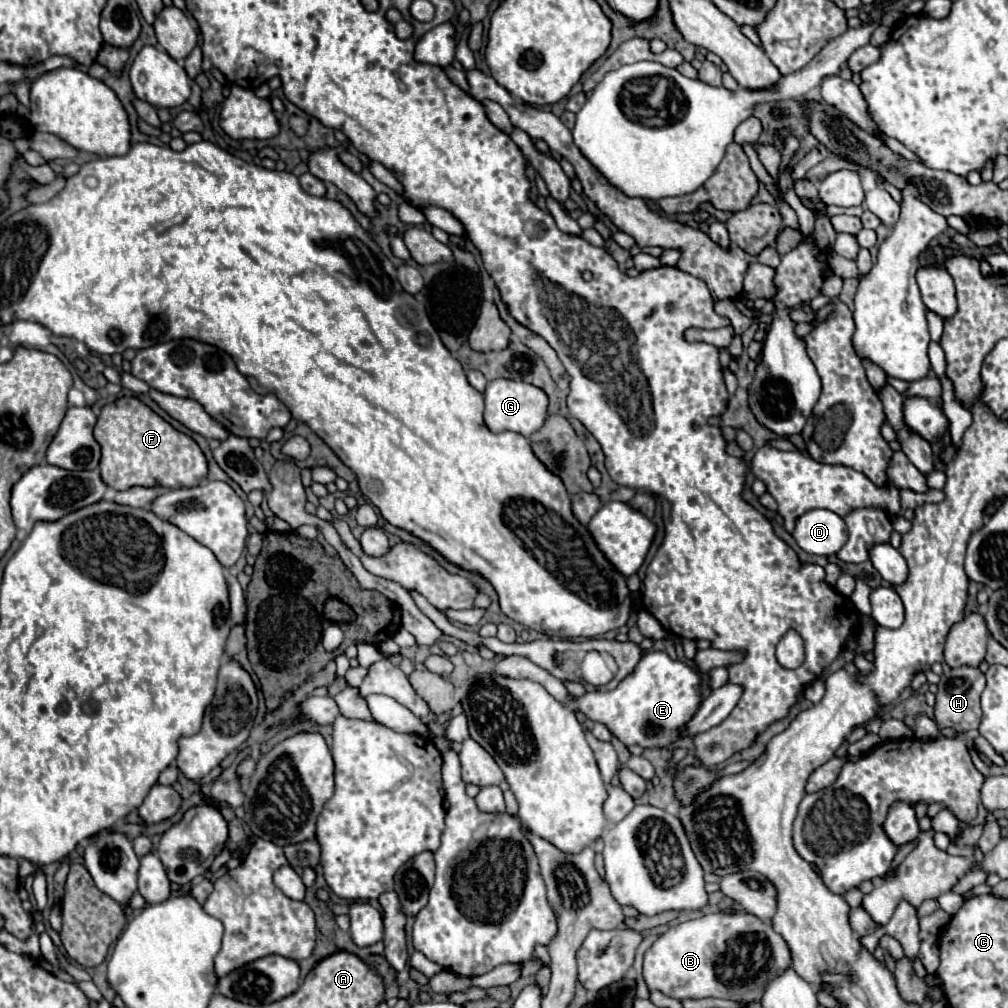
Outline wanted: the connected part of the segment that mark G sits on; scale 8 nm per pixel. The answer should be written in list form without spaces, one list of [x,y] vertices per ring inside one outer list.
[[[494,379],[488,383],[484,391],[486,399],[486,411],[484,411],[484,423],[490,431],[516,431],[524,437],[530,437],[548,417],[548,395],[530,383],[524,381],[512,381],[512,379]]]

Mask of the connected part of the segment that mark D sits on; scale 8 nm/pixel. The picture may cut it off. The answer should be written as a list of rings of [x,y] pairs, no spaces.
[[[814,509],[796,519],[792,537],[806,553],[834,555],[844,547],[848,529],[844,519],[836,513]]]

